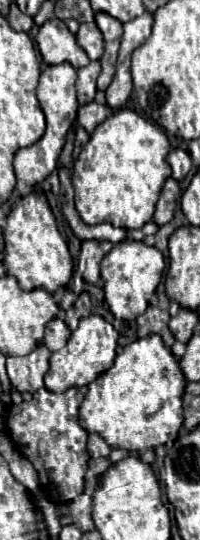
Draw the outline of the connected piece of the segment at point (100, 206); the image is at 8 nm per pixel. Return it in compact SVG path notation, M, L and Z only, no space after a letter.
M129 108L115 110L95 128L75 160L73 186L79 216L91 226L109 222L133 230L147 224L153 218L159 192L171 176L171 166L167 164L169 150L167 134L159 126Z

